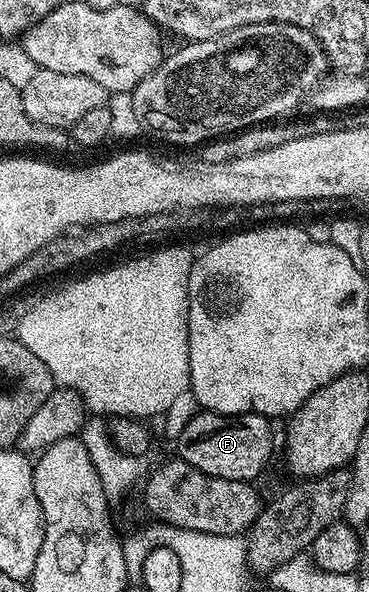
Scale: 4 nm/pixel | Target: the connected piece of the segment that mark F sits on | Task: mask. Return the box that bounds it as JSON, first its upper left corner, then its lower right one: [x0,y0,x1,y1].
[179,410,272,481]

